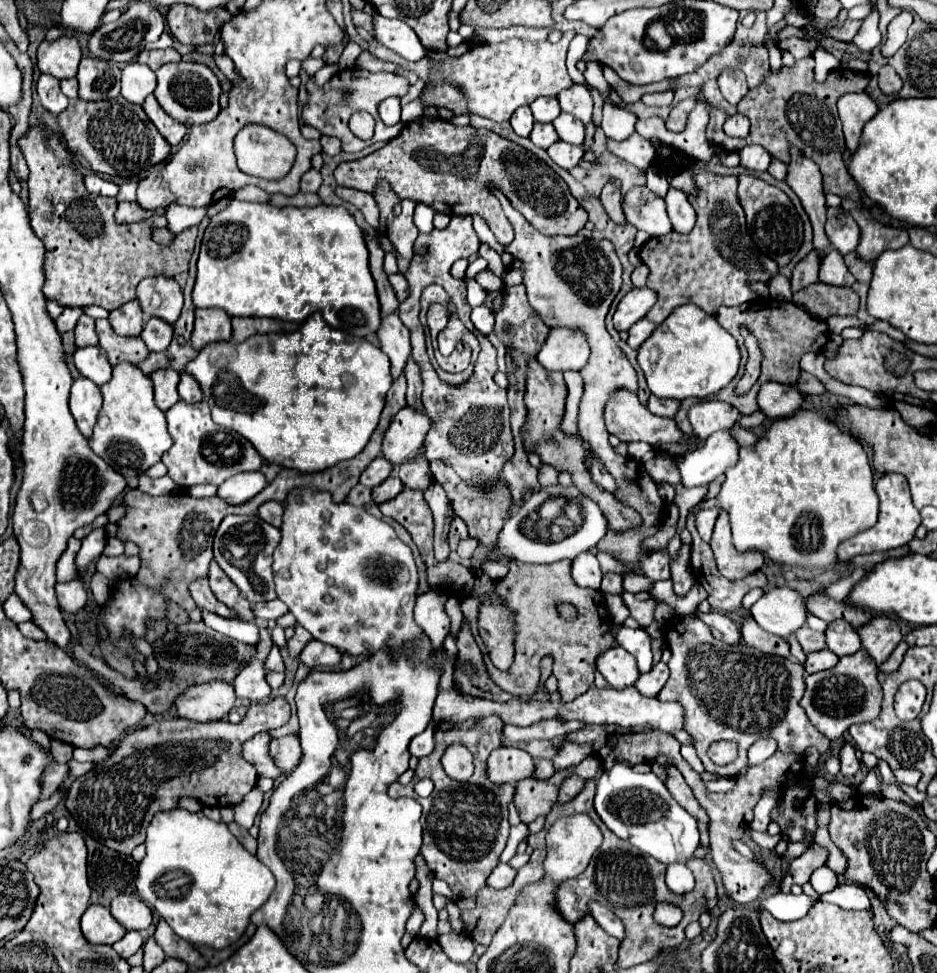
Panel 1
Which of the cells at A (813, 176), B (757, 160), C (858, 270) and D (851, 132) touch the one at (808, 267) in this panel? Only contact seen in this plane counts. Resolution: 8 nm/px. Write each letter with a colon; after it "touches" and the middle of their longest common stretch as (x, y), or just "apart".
A: touches (818, 252)
B: apart
C: apart
D: apart

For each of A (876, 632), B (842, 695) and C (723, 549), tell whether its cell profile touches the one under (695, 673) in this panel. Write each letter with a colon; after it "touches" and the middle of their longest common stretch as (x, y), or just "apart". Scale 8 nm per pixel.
A: apart
B: touches (806, 713)
C: apart

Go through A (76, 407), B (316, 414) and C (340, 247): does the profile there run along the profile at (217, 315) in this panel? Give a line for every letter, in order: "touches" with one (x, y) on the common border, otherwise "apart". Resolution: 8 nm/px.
A: apart
B: touches (213, 342)
C: touches (216, 307)

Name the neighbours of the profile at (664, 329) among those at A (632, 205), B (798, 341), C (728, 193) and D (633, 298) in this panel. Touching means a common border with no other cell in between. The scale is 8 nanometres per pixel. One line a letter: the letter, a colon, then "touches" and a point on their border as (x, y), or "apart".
A: apart
B: touches (739, 350)
C: touches (685, 304)
D: apart

